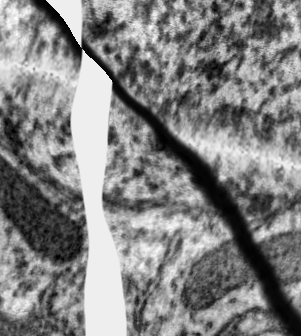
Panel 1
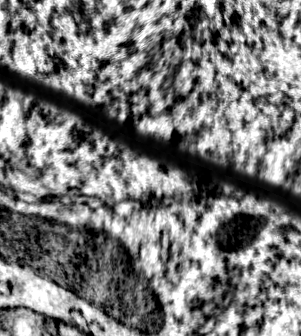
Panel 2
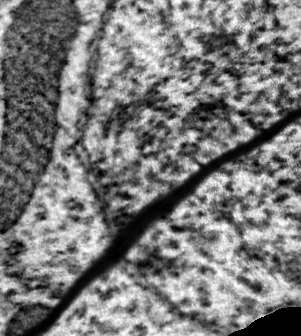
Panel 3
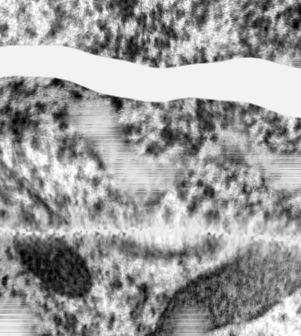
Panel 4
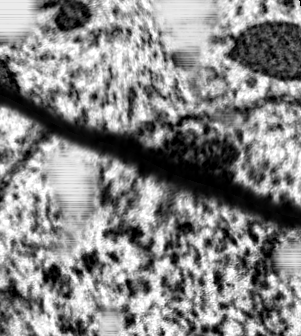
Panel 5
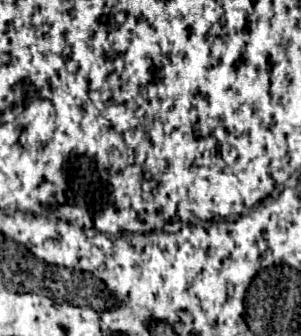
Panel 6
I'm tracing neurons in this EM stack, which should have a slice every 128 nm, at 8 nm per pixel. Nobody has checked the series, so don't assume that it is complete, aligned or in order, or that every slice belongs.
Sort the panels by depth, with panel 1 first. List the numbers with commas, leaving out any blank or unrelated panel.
1, 4, 2, 3, 6, 5

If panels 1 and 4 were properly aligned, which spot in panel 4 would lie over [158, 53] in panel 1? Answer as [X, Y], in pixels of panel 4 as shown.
[152, 29]

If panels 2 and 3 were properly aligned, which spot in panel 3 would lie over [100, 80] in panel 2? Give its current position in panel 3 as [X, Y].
[264, 120]

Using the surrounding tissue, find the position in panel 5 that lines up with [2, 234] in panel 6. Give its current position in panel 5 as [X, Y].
[269, 77]

